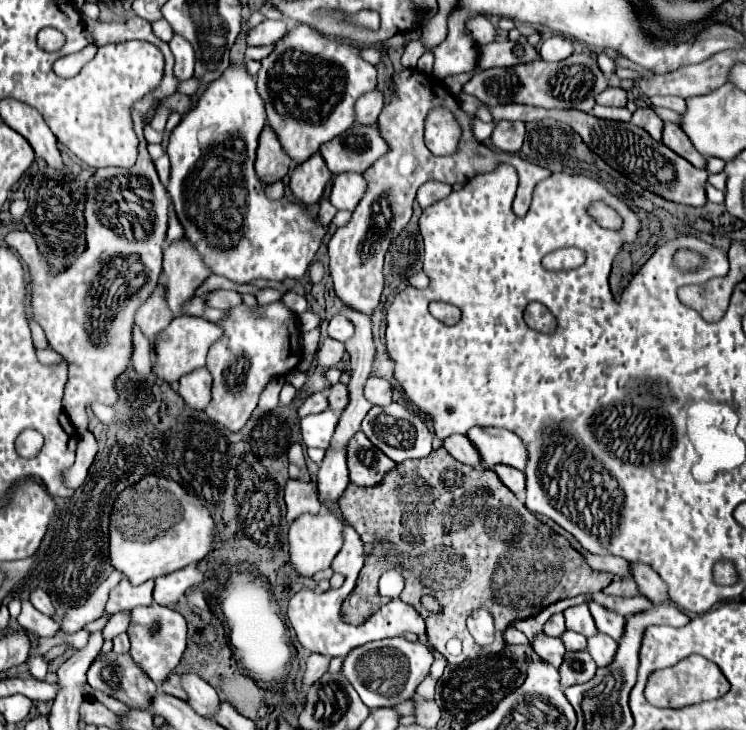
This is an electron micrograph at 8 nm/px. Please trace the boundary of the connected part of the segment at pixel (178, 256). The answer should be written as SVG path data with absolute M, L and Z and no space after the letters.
M187 239L175 241L163 251L163 273L159 283L165 287L165 299L173 317L183 315L185 305L207 277L207 267L203 267L199 253Z

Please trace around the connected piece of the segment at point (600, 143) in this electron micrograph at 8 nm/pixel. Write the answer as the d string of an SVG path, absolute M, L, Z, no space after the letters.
M485 105L493 119L507 119L507 121L541 121L545 117L565 121L569 127L573 127L575 133L581 135L583 143L599 155L607 165L619 169L625 177L641 185L643 189L661 195L667 201L689 205L689 207L703 207L707 203L705 197L705 181L707 181L707 171L697 169L691 163L687 163L683 157L679 157L675 151L671 151L667 145L661 141L655 141L645 129L633 125L633 123L621 123L621 121L605 121L597 119L589 113L567 109L567 111L555 111L555 109L541 109L541 107L531 107L531 105Z

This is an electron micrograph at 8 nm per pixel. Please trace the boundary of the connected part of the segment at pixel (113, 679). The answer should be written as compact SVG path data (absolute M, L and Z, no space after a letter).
M103 653L87 671L87 683L133 709L145 709L157 687L151 677L133 663L129 653Z

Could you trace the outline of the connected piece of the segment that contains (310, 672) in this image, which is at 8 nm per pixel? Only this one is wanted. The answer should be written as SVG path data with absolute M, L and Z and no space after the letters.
M311 653L307 659L307 671L303 675L303 683L305 685L313 685L327 669L329 669L329 655L319 655L319 653Z

